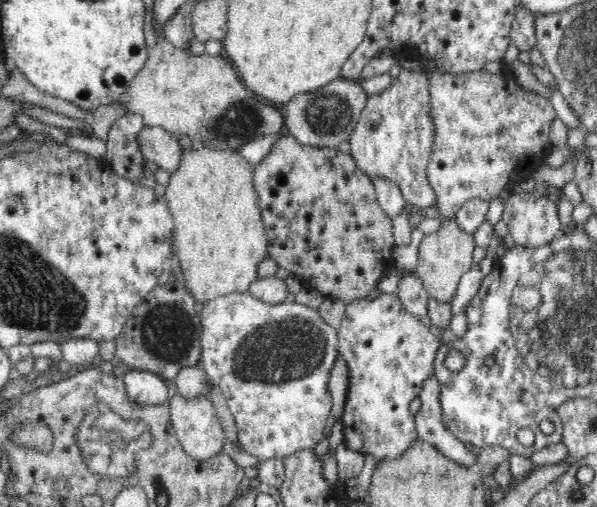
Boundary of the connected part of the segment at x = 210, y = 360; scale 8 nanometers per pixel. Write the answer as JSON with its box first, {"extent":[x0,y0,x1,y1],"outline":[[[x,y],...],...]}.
{"extent":[199,293,338,462],"outline":[[[231,293],[199,305],[201,315],[201,358],[199,365],[221,390],[235,419],[240,447],[260,462],[287,457],[311,449],[324,438],[325,424],[331,414],[329,372],[338,349],[337,330],[329,326],[315,309],[293,302],[272,305],[251,293]]]}

